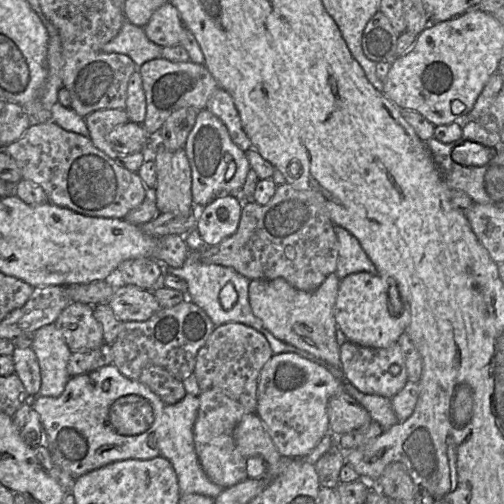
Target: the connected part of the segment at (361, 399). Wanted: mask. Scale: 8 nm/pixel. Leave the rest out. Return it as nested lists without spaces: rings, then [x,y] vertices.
[[[344,382],[344,390],[368,411],[372,420],[382,426],[383,431],[398,423],[391,399],[379,395],[365,394],[349,382]]]

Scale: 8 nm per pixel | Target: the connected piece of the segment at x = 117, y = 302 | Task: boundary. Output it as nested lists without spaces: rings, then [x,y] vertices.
[[[117,284],[108,305],[121,322],[146,321],[161,309],[152,290],[130,284]]]

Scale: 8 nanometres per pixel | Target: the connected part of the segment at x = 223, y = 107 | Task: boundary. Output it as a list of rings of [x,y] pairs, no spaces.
[[[218,87],[209,98],[206,109],[225,124],[230,138],[241,150],[246,152],[252,148],[252,143],[242,128],[234,100],[226,90]]]

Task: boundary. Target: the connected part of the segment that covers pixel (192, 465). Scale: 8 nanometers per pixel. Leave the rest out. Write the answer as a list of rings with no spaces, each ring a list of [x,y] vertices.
[[[187,393],[176,404],[166,405],[160,426],[156,430],[156,440],[160,455],[168,459],[177,474],[181,496],[187,494],[201,494],[215,499],[224,490],[215,484],[203,470],[194,443],[194,424],[199,410],[199,397]]]

